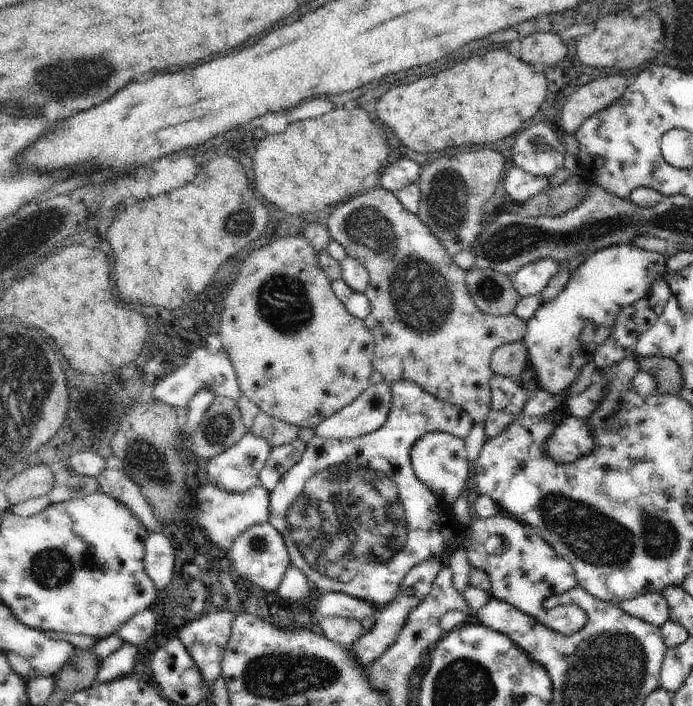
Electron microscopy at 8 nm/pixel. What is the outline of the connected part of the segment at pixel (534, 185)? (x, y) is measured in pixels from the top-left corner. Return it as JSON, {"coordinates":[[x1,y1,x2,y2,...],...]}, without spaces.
{"coordinates":[[513,166,505,176,505,194,515,202,529,202,535,194,549,188,549,178,533,176,517,166]]}

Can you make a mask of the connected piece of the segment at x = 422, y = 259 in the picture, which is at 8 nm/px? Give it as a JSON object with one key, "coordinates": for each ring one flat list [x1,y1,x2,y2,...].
{"coordinates":[[381,186,371,188,371,192,367,190,365,194,359,192,357,196,353,196,351,200,347,200,345,204,337,206,337,208,327,216,327,220,323,220,323,226,325,226,327,232,331,234,331,240,333,240,333,242,339,242,339,244,347,250,347,256,359,260,359,262,365,266,365,270,369,272,369,278,371,278,371,280,369,280,369,286,367,286,367,290,365,290,365,296,367,296,369,302,371,302,371,312,369,312,369,316,363,320,363,324,369,328,369,332,371,332,371,336,373,336,373,340,375,340,375,354,373,354,371,366,375,368,375,372,381,372,383,382,387,382,389,386,393,386,393,384,397,384,397,382,401,382,401,380,415,382,415,384,419,384,425,392,435,394,435,398,447,400,447,402,457,404,457,406,461,406,463,410,467,410,467,412,471,414,471,418,473,418,473,424,487,420,487,414,489,414,489,410,491,410,491,406,489,406,489,404,491,404,491,378,495,376,493,370,491,370,491,356,495,354,495,350,499,350,499,346,507,346,507,342,523,342,523,336,525,336,525,332,527,332,527,324,523,324,523,322,521,322,519,318,515,318,513,314,501,316,501,318,481,314,481,312,473,306,471,296,469,296,469,292,467,292,467,286,465,286,467,272,461,270,461,268,455,264,455,260,447,254,447,250,445,250,445,246,443,246,443,240,441,240,439,236,435,236,435,234,429,230,429,226,425,226,425,224,417,218,417,214,405,210,403,204,397,200,397,196,395,196,393,192,389,192,389,190,381,188]]}

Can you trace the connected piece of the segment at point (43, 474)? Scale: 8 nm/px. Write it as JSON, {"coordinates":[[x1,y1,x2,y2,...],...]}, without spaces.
{"coordinates":[[33,466,33,468,25,468,23,472,15,474,9,482,3,484,3,494,7,496,11,506,23,504,31,498,39,498,45,496,53,490,53,482,55,482,55,474,53,474,53,466]]}

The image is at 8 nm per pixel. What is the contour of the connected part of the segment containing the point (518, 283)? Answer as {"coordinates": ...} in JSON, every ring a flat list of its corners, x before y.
{"coordinates":[[547,258,531,262,513,276,513,290,519,294,519,298,539,296,559,268,563,268,561,262,547,260]]}

